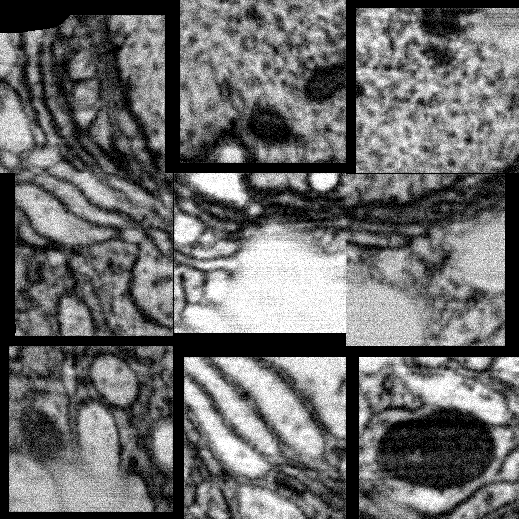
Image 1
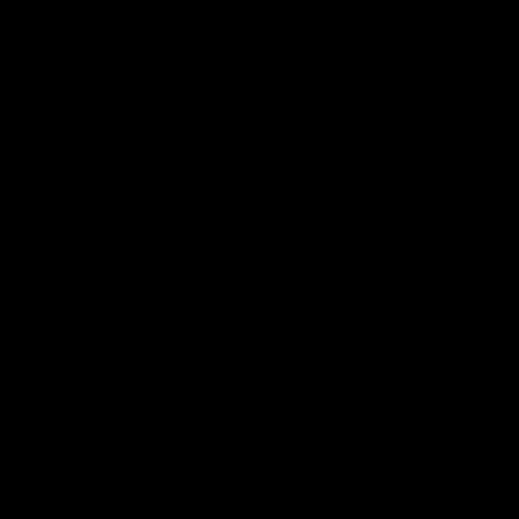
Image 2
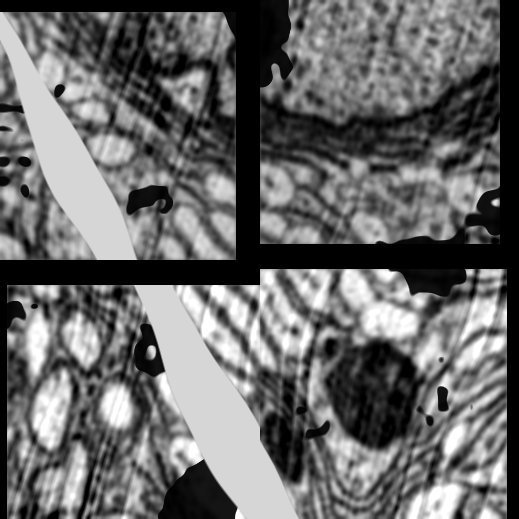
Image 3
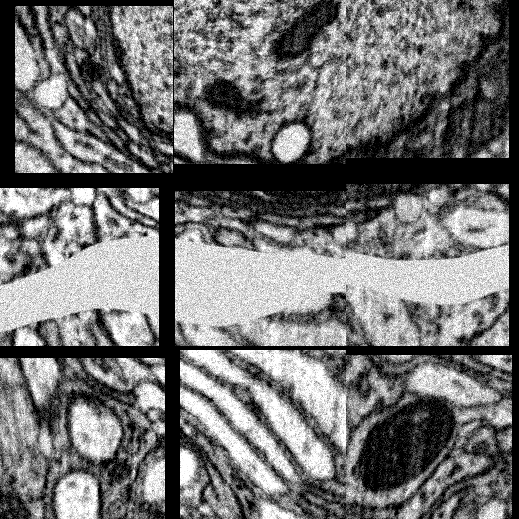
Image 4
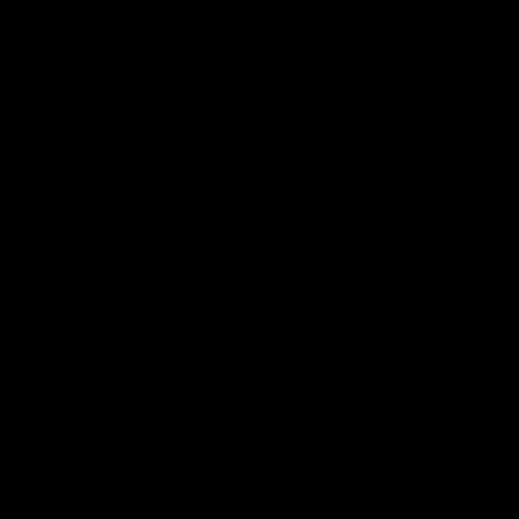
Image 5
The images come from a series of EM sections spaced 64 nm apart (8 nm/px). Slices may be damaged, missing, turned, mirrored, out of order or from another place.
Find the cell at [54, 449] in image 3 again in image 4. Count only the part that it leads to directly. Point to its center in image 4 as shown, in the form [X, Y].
[79, 516]

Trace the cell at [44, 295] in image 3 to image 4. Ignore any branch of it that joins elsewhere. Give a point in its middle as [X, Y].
[41, 367]

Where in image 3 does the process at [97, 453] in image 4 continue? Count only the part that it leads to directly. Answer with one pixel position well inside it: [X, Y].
[79, 335]

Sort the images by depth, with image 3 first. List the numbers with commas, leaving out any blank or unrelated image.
3, 1, 4

